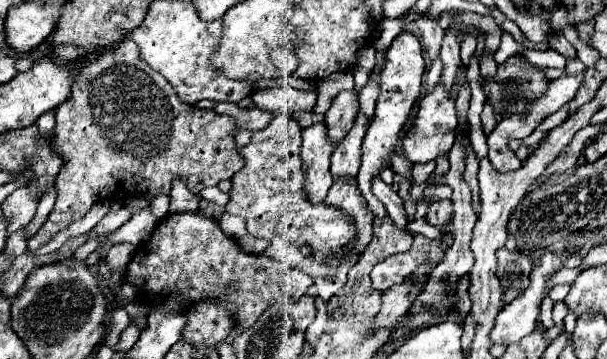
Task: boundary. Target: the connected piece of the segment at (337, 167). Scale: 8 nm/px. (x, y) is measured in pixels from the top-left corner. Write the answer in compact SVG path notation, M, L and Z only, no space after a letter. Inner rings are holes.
M360 112L356 116L354 128L336 146L336 150L332 154L330 172L332 172L334 182L342 180L342 178L344 180L356 180L356 174L358 174L358 168L360 168L360 144L362 144L366 130L368 130L368 118Z

